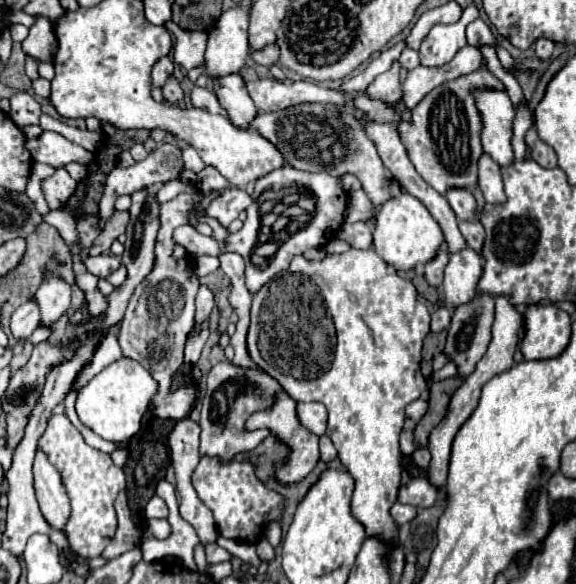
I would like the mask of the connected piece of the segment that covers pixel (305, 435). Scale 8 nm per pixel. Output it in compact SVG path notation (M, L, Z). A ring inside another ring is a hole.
M284 390L278 394L278 400L270 408L266 408L262 412L254 412L246 420L244 428L246 428L246 432L258 430L258 428L268 428L276 436L276 440L280 440L284 446L288 446L290 454L288 454L286 462L282 466L278 466L274 470L274 474L272 474L272 480L276 480L278 484L296 484L296 482L304 480L312 472L316 462L320 460L320 454L318 454L318 436L312 434L310 430L302 428L302 424L298 420L298 414L296 414L296 402Z

